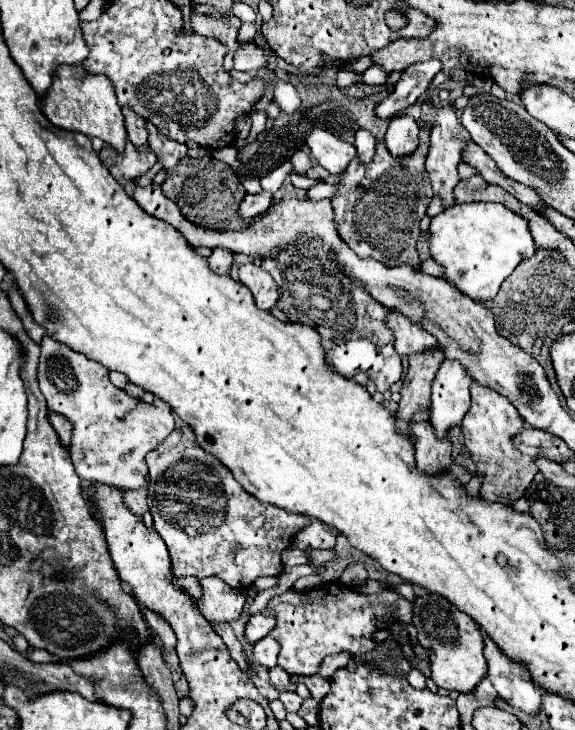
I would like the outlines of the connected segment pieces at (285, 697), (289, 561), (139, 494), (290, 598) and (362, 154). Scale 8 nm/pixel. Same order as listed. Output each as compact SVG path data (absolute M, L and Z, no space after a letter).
M283 690L279 694L279 700L285 704L287 712L297 712L301 706L301 696L295 690Z
M287 546L285 550L283 550L283 556L281 556L281 560L283 560L283 566L285 568L291 568L291 566L297 566L297 564L307 564L309 560L307 560L307 556L305 556L305 552L303 550L299 550L297 546Z
M147 486L137 488L135 492L123 492L123 502L131 508L131 512L135 512L137 516L143 516L145 512L149 512L149 506L147 506Z
M327 584L327 588L317 588L311 592L295 592L295 588L287 590L281 596L269 600L267 608L275 612L277 624L271 630L271 636L281 644L279 652L279 666L285 668L289 674L303 674L313 676L317 666L323 662L325 656L337 652L353 652L361 656L375 648L371 634L383 628L385 620L389 622L411 622L411 602L403 596L383 590L379 594L361 594L353 588L339 588L335 584Z
M359 130L357 134L355 134L355 148L357 148L357 158L359 158L359 162L361 164L369 164L371 160L373 160L373 156L375 156L375 138L371 136L371 132L367 132L367 130Z

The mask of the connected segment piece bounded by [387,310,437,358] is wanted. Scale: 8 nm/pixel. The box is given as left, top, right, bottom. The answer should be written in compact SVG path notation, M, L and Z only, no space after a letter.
M397 310L387 316L387 324L395 334L395 350L401 358L409 358L413 354L425 352L425 348L437 348L435 336L423 332L423 328L411 320L407 320Z

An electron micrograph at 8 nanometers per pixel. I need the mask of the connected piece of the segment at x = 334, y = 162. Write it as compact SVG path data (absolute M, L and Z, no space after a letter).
M311 124L305 134L305 144L309 146L315 160L331 174L345 172L349 162L355 158L355 148L341 138L333 136L319 124Z

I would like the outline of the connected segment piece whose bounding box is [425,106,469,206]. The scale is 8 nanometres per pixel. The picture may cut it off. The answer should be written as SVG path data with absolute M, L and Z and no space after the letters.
M441 108L431 130L431 146L425 166L433 192L445 200L445 206L455 202L453 188L459 182L457 164L461 162L461 148L465 140L469 140L469 136L457 120L455 108Z

